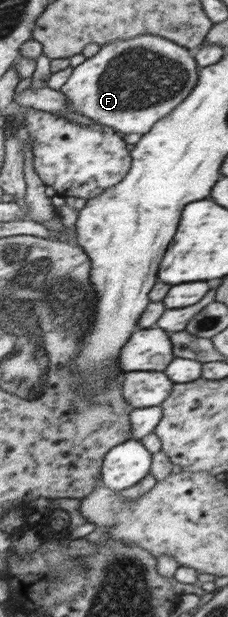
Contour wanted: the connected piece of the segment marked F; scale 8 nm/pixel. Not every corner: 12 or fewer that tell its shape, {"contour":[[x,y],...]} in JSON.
{"contour":[[116,40],[57,89],[68,108],[145,135],[197,85],[185,46]]}

